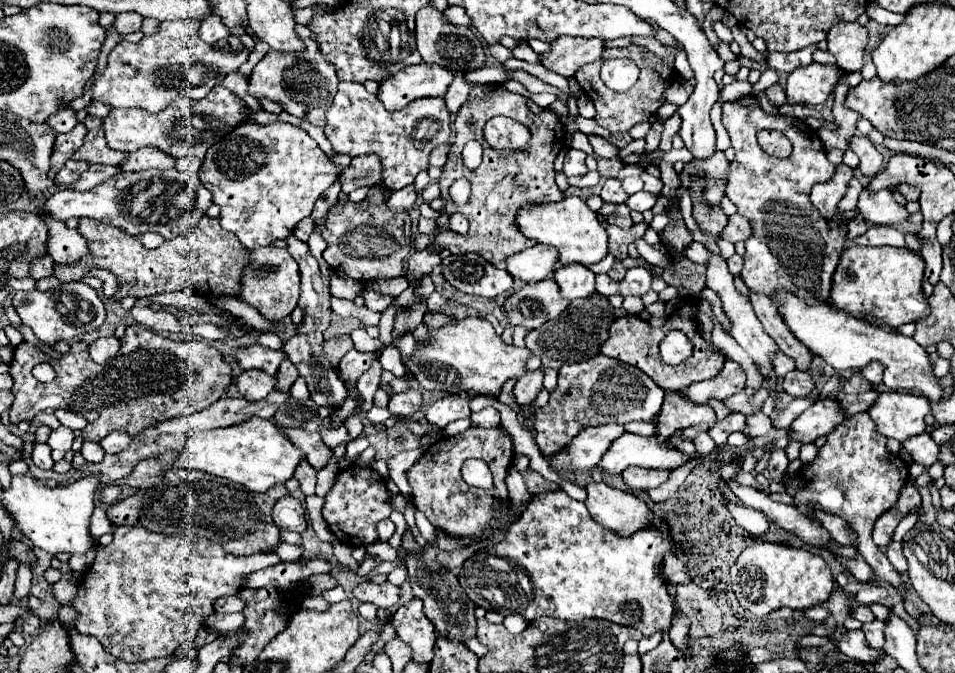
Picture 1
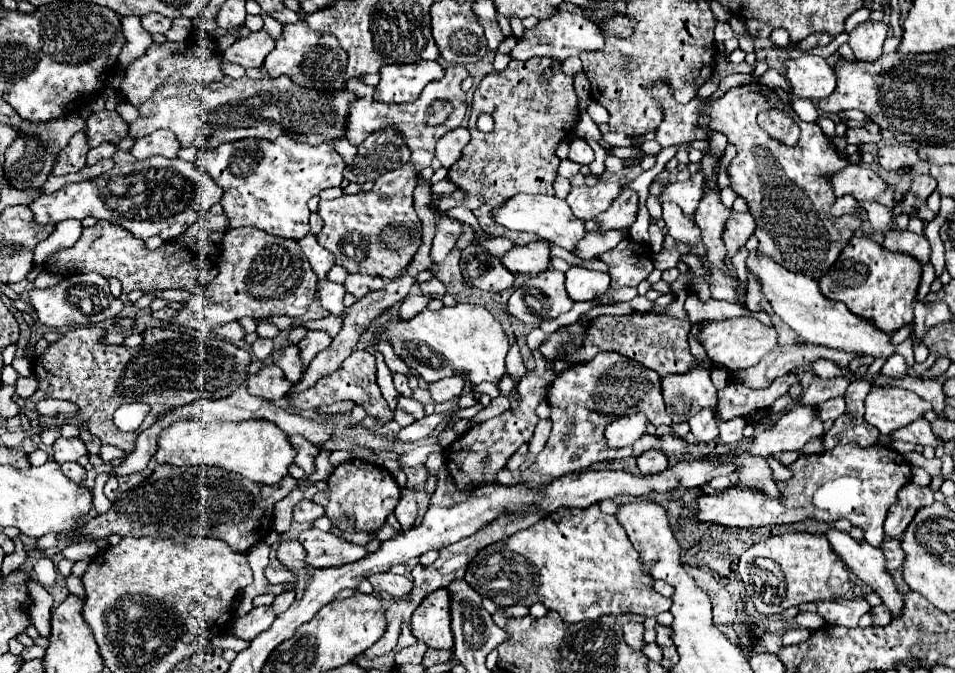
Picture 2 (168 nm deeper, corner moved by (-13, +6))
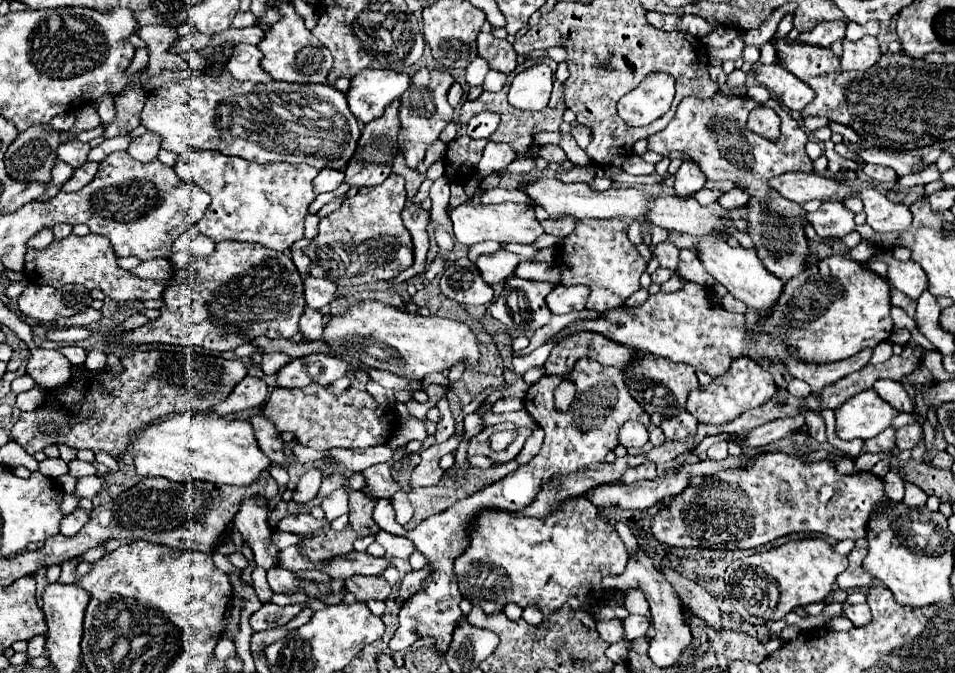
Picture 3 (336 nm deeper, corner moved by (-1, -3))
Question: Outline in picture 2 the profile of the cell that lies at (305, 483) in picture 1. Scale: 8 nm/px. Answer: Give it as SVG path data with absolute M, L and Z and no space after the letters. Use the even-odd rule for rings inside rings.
M289 437L293 449L297 451L295 463L309 475L315 471L315 457L319 455L319 449L313 447L305 437Z

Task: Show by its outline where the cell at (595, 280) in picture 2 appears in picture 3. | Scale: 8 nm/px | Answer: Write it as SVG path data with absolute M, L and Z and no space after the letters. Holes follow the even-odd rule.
M557 284L553 292L545 298L553 314L567 314L573 310L583 310L589 298L587 286L561 286Z

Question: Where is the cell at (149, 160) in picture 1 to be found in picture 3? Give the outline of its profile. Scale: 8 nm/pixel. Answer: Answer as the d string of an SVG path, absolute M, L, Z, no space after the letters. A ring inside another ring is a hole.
M147 132L129 144L127 154L139 162L153 162L159 150L161 150L161 138L157 134Z

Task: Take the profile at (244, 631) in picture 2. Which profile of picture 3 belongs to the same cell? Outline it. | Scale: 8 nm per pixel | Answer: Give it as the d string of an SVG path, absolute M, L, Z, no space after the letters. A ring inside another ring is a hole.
M263 604L261 610L253 612L249 618L249 626L253 632L259 630L269 630L287 624L297 612L301 612L305 606L301 604L291 604L291 606L277 606L277 604Z

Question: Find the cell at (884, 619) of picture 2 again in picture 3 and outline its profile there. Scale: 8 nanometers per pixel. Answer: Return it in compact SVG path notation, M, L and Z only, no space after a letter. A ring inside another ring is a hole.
M857 604L857 606L847 606L845 616L855 624L855 626L867 626L871 622L871 610L867 604Z

